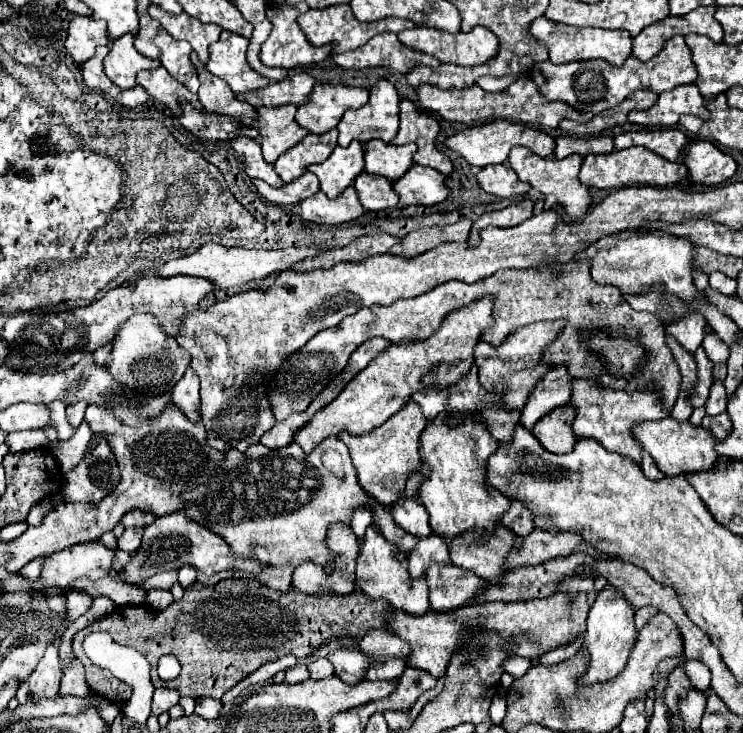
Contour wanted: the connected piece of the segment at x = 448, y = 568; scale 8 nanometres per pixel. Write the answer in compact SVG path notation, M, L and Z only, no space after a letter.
M438 564L428 568L426 580L429 586L430 608L444 612L462 606L460 600L470 600L476 592L484 590L484 580L478 580L472 572L466 572L452 564Z

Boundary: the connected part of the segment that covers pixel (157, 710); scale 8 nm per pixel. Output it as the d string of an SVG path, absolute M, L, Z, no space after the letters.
M156 688L154 698L152 698L152 714L160 716L162 712L168 712L174 704L178 704L180 694L178 690L170 690L170 688Z

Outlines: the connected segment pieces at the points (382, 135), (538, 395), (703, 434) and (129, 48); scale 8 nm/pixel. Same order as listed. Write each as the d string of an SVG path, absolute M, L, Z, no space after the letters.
M380 80L370 88L370 100L358 110L350 110L338 124L338 144L348 146L352 140L384 140L390 142L400 128L400 96L388 80Z
M554 366L536 386L536 392L532 392L528 398L520 416L520 424L530 430L542 416L566 406L572 396L572 380L574 376L568 374L566 366Z
M674 418L654 420L646 424L634 426L634 436L644 446L644 450L656 460L658 468L666 476L678 476L678 472L696 472L696 470L712 470L718 462L718 452L714 450L716 438L702 426L692 426L688 420L678 422Z
M134 34L116 38L110 46L110 52L104 58L106 76L122 90L136 86L136 74L140 70L150 70L156 66L158 66L156 60L138 54L138 50L134 48Z

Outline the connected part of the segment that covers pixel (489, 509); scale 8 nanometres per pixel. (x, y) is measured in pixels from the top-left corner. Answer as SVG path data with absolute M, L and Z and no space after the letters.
M450 412L438 414L430 420L420 438L420 456L422 462L430 466L430 474L424 476L420 484L420 500L430 514L430 526L438 536L448 540L460 536L470 528L482 528L484 536L494 532L498 526L498 516L506 510L510 500L486 486L486 462L498 450L498 442L490 434L488 426L472 416L466 416L464 424L452 426L446 424Z

